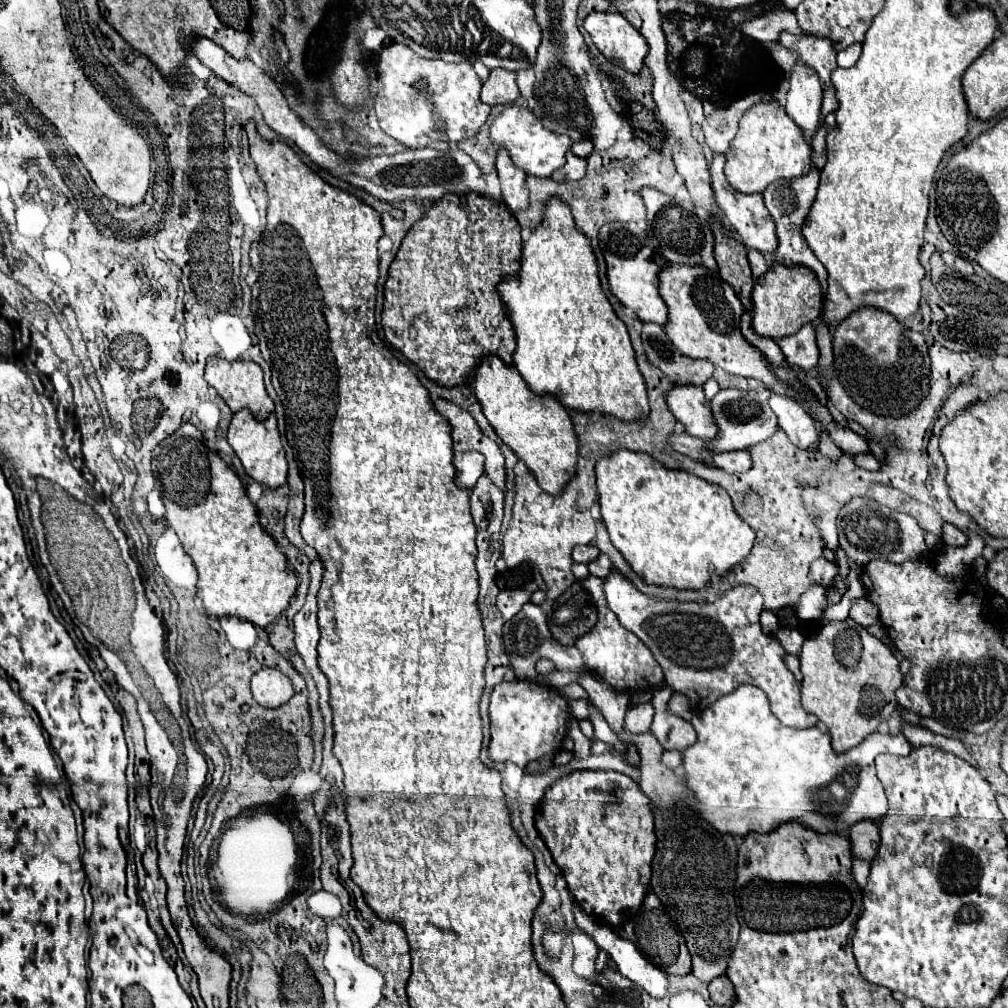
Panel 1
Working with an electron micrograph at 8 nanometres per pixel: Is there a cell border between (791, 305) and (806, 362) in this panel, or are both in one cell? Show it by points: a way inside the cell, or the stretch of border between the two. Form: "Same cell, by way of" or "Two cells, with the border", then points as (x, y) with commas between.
Two cells, with the border (777, 341), (789, 335), (794, 335), (806, 324), (815, 323)

